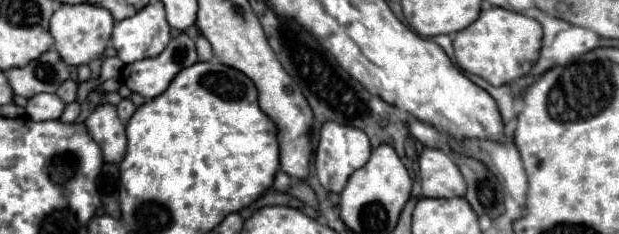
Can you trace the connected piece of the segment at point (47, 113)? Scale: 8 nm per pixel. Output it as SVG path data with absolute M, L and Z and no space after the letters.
M40 93L28 99L28 117L32 121L50 121L50 119L60 119L60 115L66 109L66 103L52 93Z

